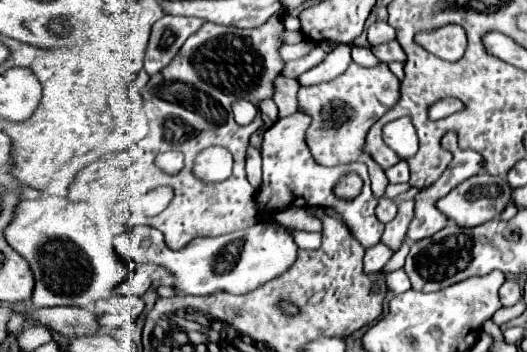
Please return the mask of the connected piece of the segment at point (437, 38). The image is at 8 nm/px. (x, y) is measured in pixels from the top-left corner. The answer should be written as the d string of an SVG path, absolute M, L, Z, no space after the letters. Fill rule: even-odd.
M446 26L436 32L420 32L416 35L416 42L421 46L426 46L438 58L444 58L448 62L456 62L464 56L466 34L460 26Z

